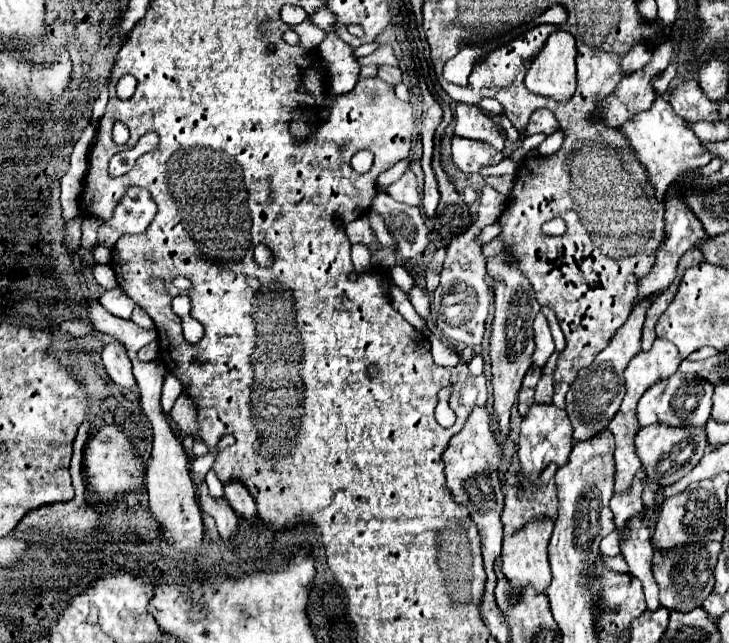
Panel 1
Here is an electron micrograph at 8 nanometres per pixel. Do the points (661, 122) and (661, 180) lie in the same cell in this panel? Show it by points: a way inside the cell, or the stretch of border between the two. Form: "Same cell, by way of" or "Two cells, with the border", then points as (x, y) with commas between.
Same cell, by way of (669, 151)

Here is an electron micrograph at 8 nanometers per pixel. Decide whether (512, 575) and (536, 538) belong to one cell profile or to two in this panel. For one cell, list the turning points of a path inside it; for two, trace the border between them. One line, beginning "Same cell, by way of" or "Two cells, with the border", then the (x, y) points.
Same cell, by way of (518, 551)

